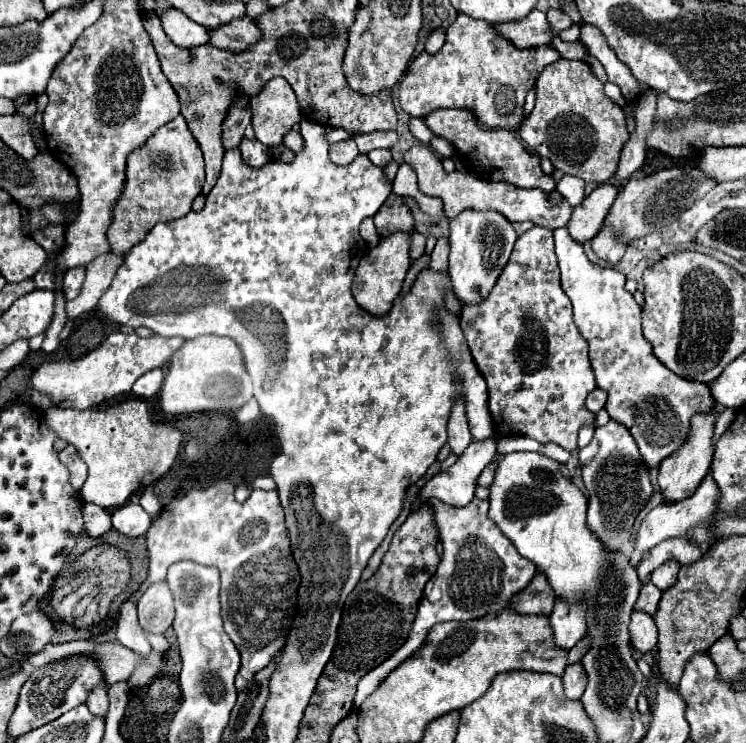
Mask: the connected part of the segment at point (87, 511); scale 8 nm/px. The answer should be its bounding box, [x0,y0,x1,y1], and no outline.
[82,502,112,538]

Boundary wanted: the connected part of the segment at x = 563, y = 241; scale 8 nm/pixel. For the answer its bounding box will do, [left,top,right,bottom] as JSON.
[554,228,716,468]

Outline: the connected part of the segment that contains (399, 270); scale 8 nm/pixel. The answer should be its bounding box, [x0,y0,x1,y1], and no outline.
[352,234,410,316]

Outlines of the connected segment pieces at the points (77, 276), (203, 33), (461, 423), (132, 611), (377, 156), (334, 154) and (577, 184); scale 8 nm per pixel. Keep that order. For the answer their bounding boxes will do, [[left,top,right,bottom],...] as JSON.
[[64,266,86,300],[160,8,208,46],[448,398,472,456],[116,602,152,660],[368,150,392,168],[330,138,358,166],[556,175,586,208]]

